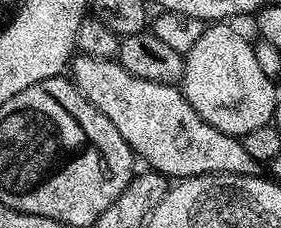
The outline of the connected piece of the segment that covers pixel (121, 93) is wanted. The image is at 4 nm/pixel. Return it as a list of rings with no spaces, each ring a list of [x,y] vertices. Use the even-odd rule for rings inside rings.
[[[77,55],[71,61],[71,80],[77,90],[88,99],[111,123],[115,123],[115,131],[123,135],[130,149],[138,158],[146,161],[150,170],[163,173],[170,179],[184,179],[186,177],[203,177],[207,173],[239,173],[247,177],[259,177],[263,173],[262,162],[251,159],[247,151],[241,146],[240,140],[231,134],[217,130],[209,122],[205,122],[195,111],[195,107],[186,99],[182,90],[175,85],[160,85],[151,83],[147,79],[139,79],[131,75],[121,66],[121,62],[114,59],[95,59],[84,55]]]

